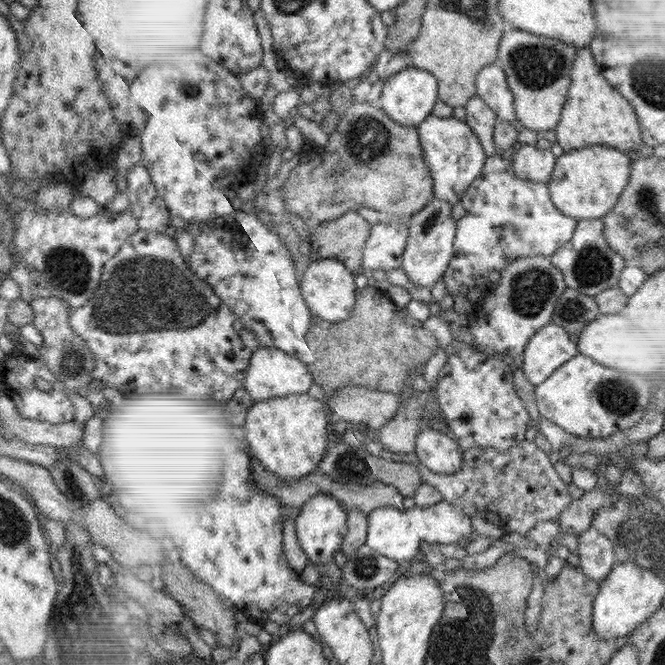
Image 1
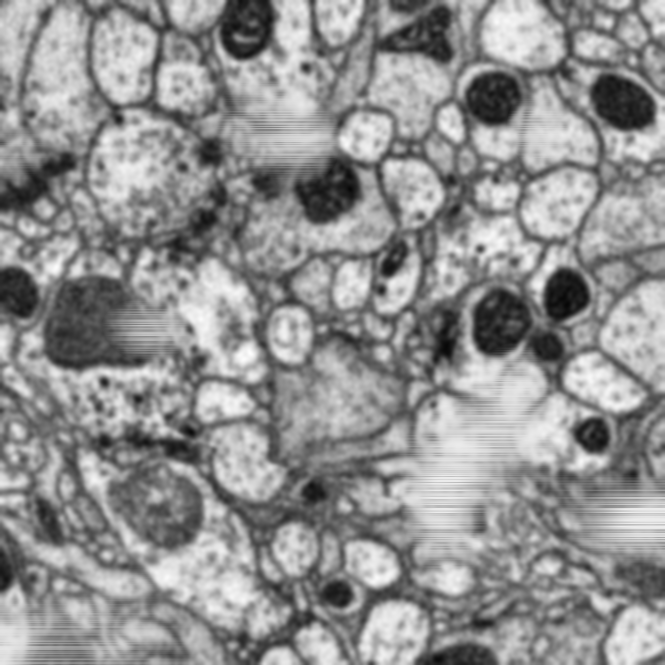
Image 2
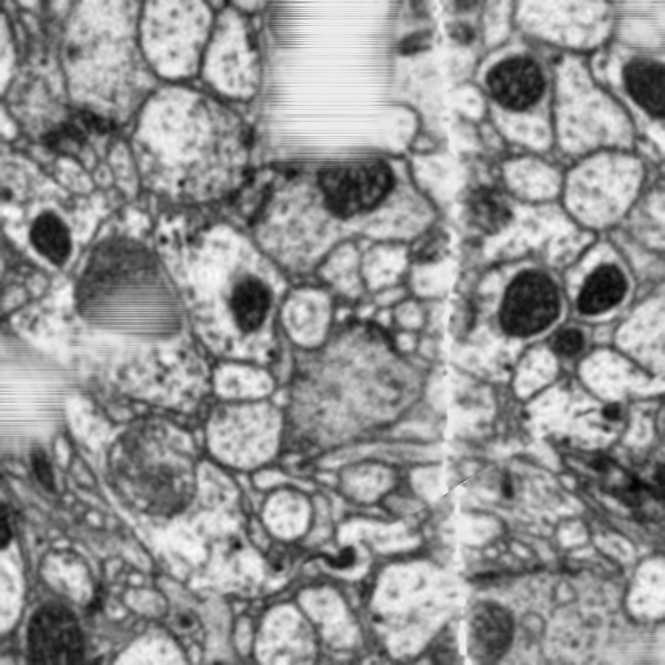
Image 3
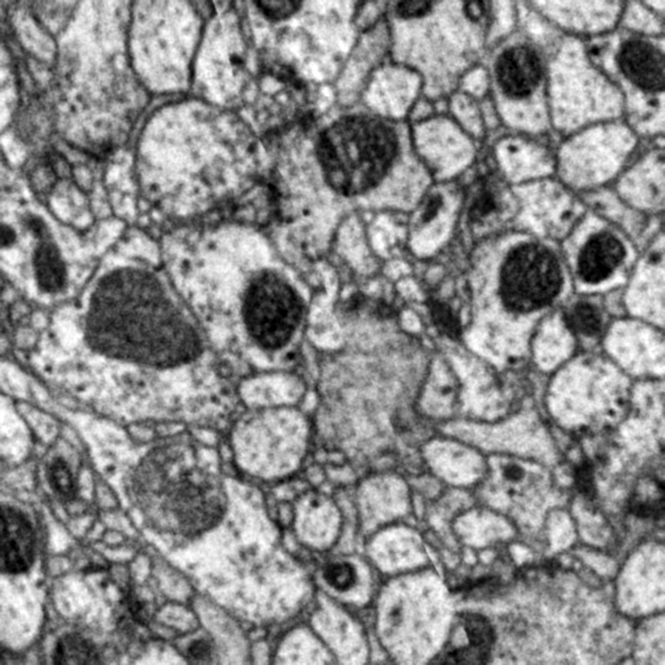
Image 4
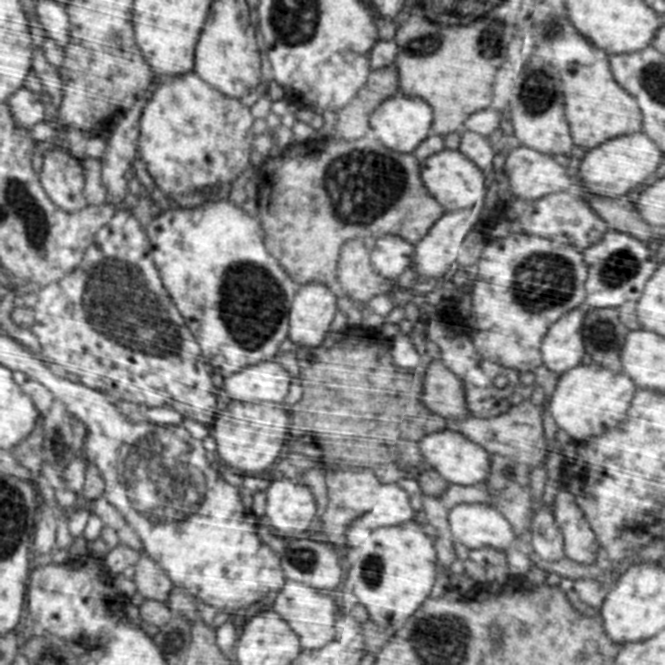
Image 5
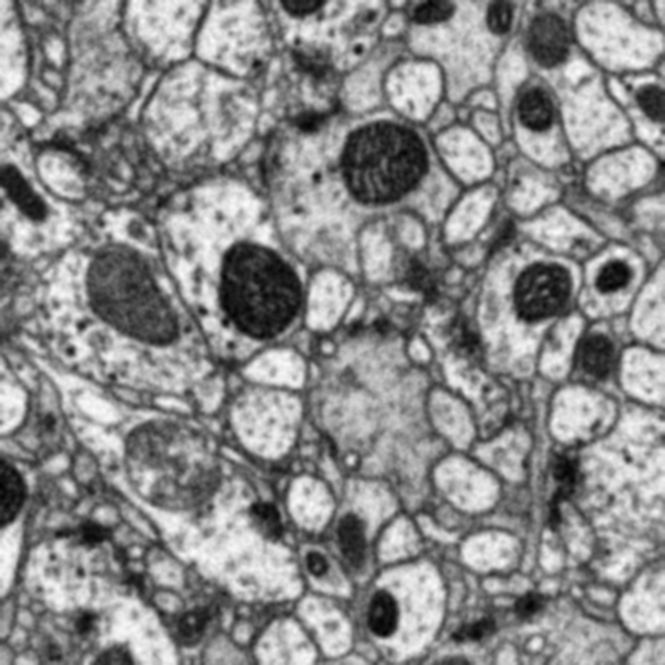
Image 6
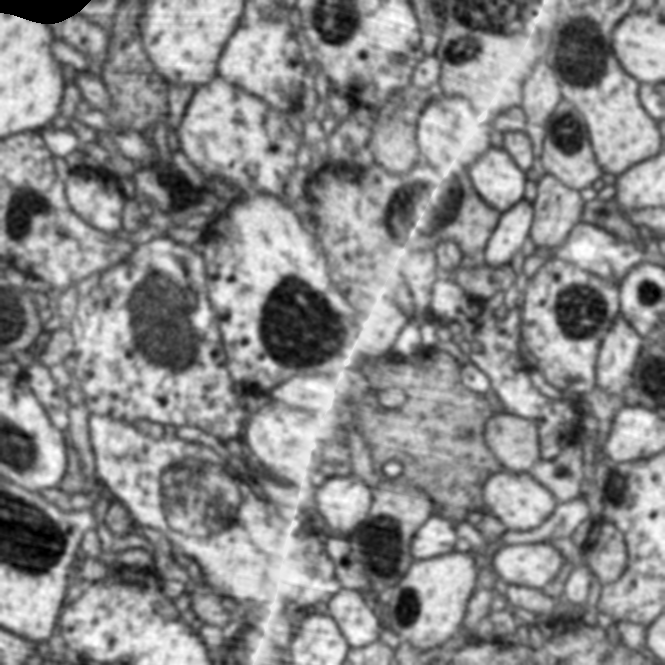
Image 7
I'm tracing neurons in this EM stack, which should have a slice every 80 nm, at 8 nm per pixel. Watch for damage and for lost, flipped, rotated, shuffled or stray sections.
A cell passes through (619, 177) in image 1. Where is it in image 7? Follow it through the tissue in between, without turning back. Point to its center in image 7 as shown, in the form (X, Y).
(658, 182)

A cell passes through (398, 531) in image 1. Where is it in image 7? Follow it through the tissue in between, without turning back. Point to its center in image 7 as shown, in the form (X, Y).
(435, 538)

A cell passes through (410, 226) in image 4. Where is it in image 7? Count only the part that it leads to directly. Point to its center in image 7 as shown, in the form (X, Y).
(513, 227)

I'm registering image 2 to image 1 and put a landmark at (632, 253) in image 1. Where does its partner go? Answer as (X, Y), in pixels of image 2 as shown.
(600, 279)

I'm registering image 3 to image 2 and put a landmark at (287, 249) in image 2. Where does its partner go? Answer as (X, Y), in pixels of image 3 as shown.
(308, 236)

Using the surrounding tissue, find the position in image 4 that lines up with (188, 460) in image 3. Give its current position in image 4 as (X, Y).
(213, 477)

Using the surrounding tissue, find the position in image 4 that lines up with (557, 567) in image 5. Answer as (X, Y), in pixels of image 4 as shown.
(570, 550)

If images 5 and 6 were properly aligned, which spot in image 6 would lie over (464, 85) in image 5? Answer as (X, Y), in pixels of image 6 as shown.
(474, 58)

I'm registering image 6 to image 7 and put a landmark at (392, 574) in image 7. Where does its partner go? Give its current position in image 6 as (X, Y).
(367, 579)

